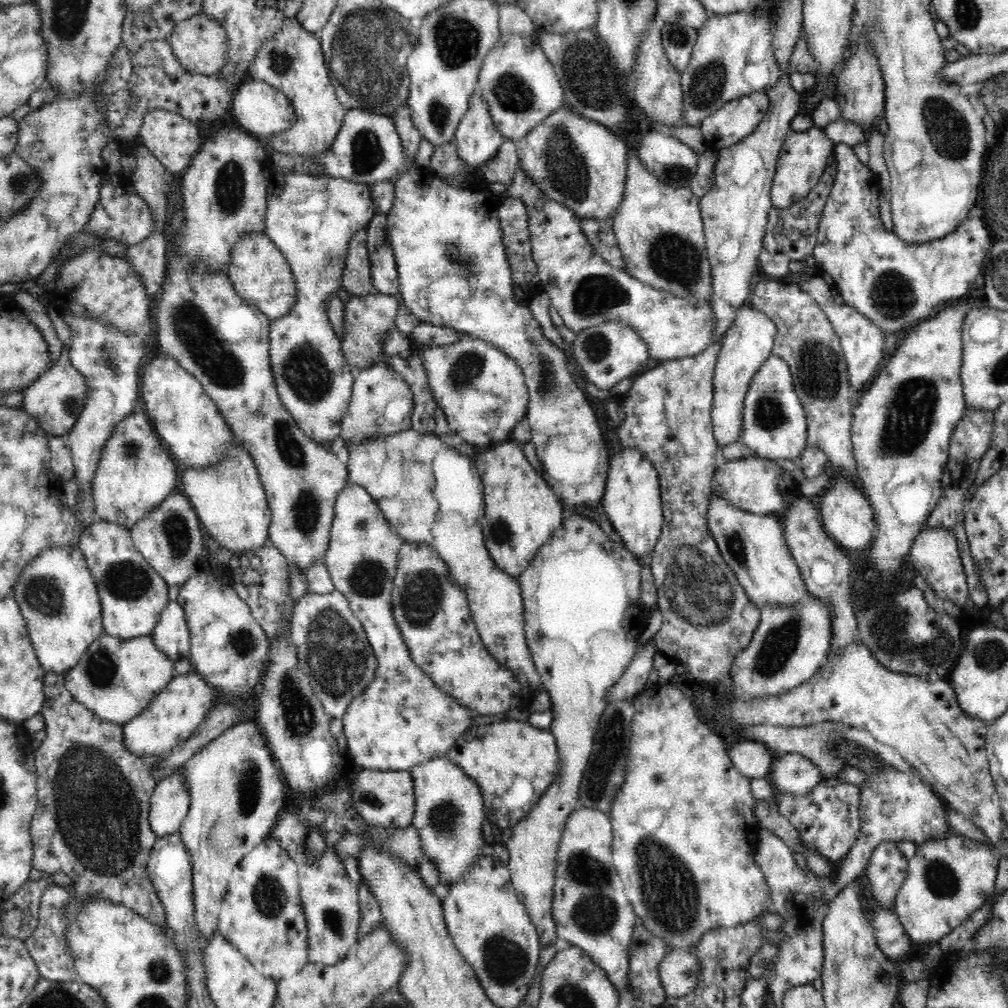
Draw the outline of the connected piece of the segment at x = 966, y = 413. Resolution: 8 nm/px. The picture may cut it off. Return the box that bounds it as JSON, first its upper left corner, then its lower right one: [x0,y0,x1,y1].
[946,406,994,490]

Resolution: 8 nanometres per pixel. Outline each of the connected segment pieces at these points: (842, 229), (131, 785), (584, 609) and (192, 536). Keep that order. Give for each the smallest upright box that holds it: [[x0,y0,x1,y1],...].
[[813,143,992,333],[24,671,170,982],[505,514,644,945],[129,490,204,586]]

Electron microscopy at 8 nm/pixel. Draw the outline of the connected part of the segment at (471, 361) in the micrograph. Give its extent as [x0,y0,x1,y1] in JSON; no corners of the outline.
[422,338,529,449]

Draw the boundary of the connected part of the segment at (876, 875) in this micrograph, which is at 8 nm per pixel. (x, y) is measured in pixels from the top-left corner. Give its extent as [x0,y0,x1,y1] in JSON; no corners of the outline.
[863,841,908,909]

